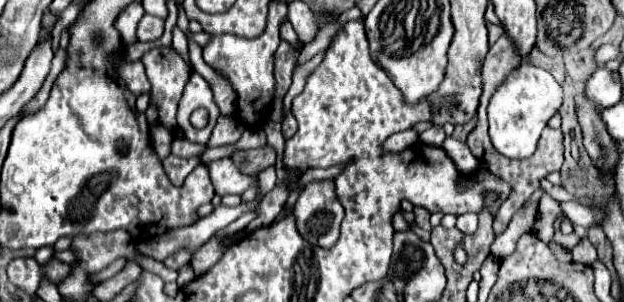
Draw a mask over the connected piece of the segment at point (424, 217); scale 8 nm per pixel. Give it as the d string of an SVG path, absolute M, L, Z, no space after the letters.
M414 207L414 215L416 215L416 225L430 231L430 211L424 207Z

